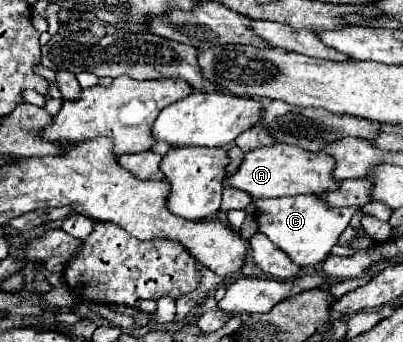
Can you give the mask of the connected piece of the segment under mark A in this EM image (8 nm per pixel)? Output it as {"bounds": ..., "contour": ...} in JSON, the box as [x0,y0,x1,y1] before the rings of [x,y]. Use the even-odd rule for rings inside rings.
{"bounds":[224,144,336,198],"contour":[[[272,144],[250,150],[240,168],[224,180],[226,188],[236,188],[256,198],[278,198],[292,194],[320,194],[324,188],[336,188],[336,180],[332,180],[332,160],[324,156],[324,152],[306,152],[302,148],[290,144]]]}

